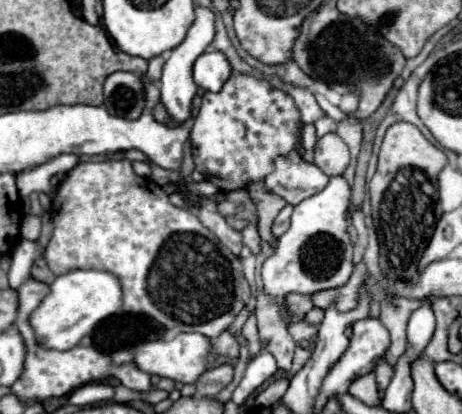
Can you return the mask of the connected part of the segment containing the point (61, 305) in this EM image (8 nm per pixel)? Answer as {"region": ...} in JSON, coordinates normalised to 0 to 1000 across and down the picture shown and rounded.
{"region":[[[165,650],[117,674],[117,684],[108,688],[108,708],[65,756],[61,775],[74,795],[87,838],[147,848],[165,838],[173,819],[186,814],[221,771],[255,756],[260,742],[264,742],[264,703],[255,674],[242,659]]]}

